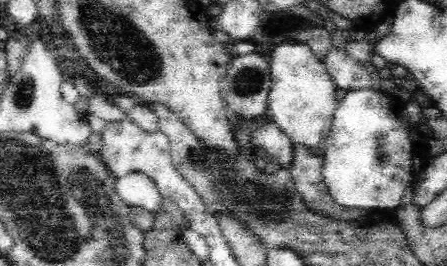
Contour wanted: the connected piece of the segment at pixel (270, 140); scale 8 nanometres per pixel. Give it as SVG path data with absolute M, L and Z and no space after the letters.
M265 119L265 123L261 127L257 127L251 143L253 143L253 147L265 149L267 157L275 157L275 161L279 161L283 169L289 169L295 159L293 157L295 143L271 119Z

